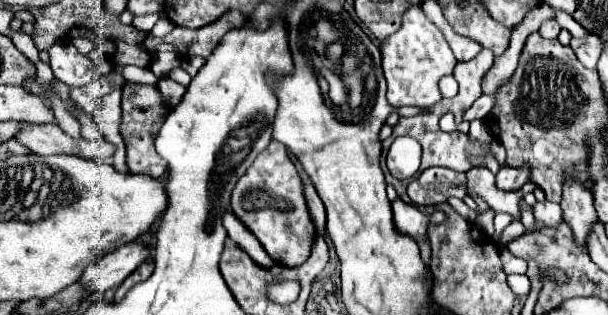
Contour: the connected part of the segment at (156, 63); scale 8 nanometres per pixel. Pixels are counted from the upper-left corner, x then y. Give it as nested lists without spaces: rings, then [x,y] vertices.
[[[174,51],[172,53],[156,53],[154,61],[150,63],[150,69],[158,79],[162,79],[170,73],[170,69],[174,69],[178,65],[180,65],[180,55],[178,53],[174,53]]]

